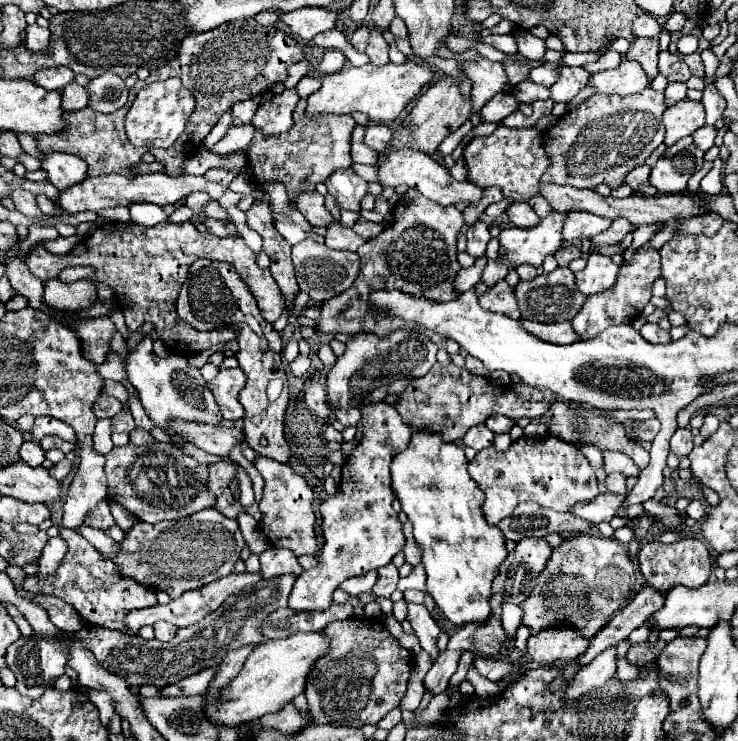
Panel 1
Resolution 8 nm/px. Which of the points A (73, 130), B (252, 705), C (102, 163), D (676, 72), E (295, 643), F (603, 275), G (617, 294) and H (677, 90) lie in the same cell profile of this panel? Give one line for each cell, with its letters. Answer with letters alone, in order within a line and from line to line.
A C
B E
D
F
G
H

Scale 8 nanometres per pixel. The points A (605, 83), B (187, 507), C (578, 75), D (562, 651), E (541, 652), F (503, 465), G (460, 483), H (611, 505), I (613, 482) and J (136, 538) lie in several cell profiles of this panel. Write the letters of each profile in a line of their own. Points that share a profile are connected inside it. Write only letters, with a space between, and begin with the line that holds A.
A
B
C
D E
F
G
H
I
J

